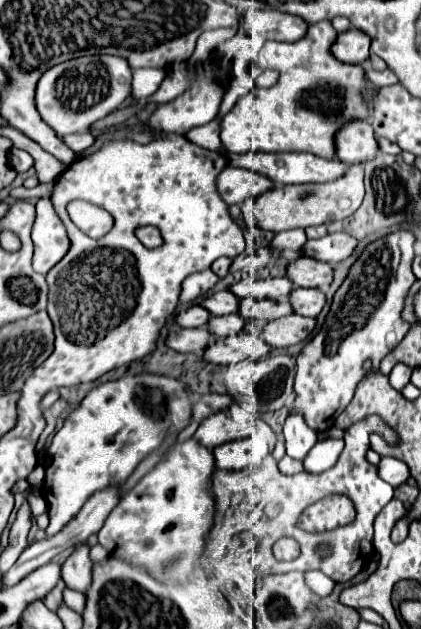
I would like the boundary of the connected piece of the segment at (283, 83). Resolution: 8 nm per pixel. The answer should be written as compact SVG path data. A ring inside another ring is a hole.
M330 21L314 23L308 33L294 43L276 43L268 41L258 59L256 65L260 69L274 69L280 73L278 83L270 89L258 89L252 95L252 101L248 101L248 95L242 97L236 107L232 107L230 113L224 115L220 123L220 139L228 153L248 153L248 151L264 151L264 153L312 153L324 159L336 157L336 131L348 123L348 119L368 119L370 111L364 107L364 99L360 99L360 91L364 87L372 87L372 83L366 79L366 71L362 65L348 65L340 63L332 55L332 43L336 41L338 31L332 27Z

